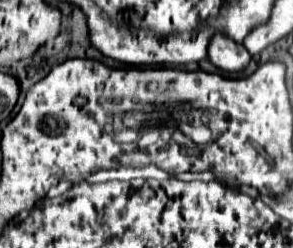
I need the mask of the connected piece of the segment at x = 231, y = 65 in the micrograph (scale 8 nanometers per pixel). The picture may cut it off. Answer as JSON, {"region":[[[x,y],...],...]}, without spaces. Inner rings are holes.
{"region":[[[216,33],[208,43],[208,59],[222,71],[242,71],[248,61],[250,53],[242,43],[234,43],[234,39]]]}

